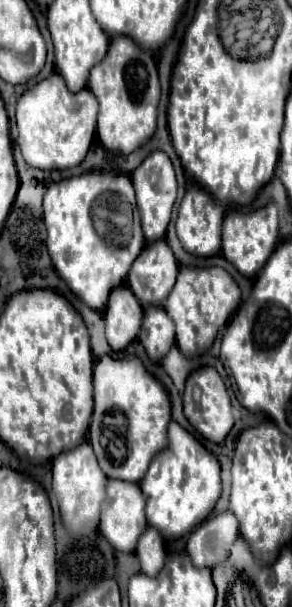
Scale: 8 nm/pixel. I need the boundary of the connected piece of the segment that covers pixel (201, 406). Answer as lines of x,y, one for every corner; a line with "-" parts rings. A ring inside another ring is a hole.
210,365
206,367
200,367
196,371
190,373
190,377
186,379
186,391
184,391
184,415
186,419
196,427
196,431
214,441
214,443
222,443
224,437
228,435
228,431
232,429
234,425
234,419
232,419
232,405
230,405
230,397
228,397
228,391
226,391
226,385
222,381
222,377
218,375
218,371
-
200,387
200,401
194,399
194,389

